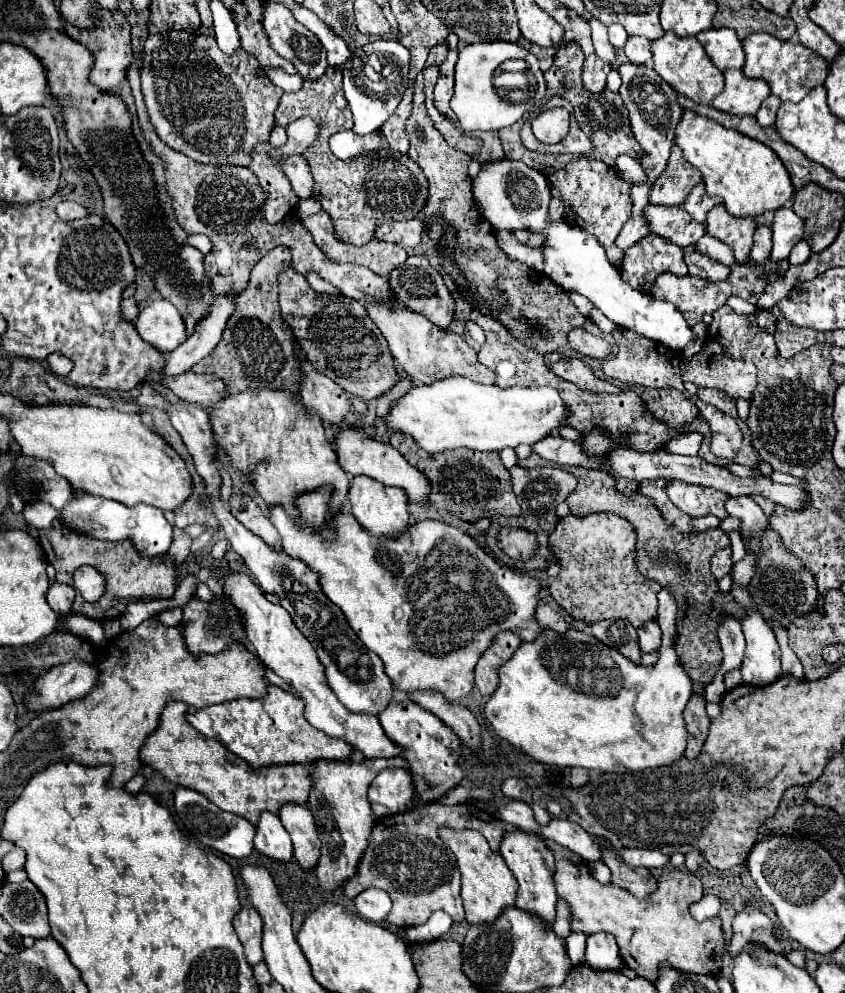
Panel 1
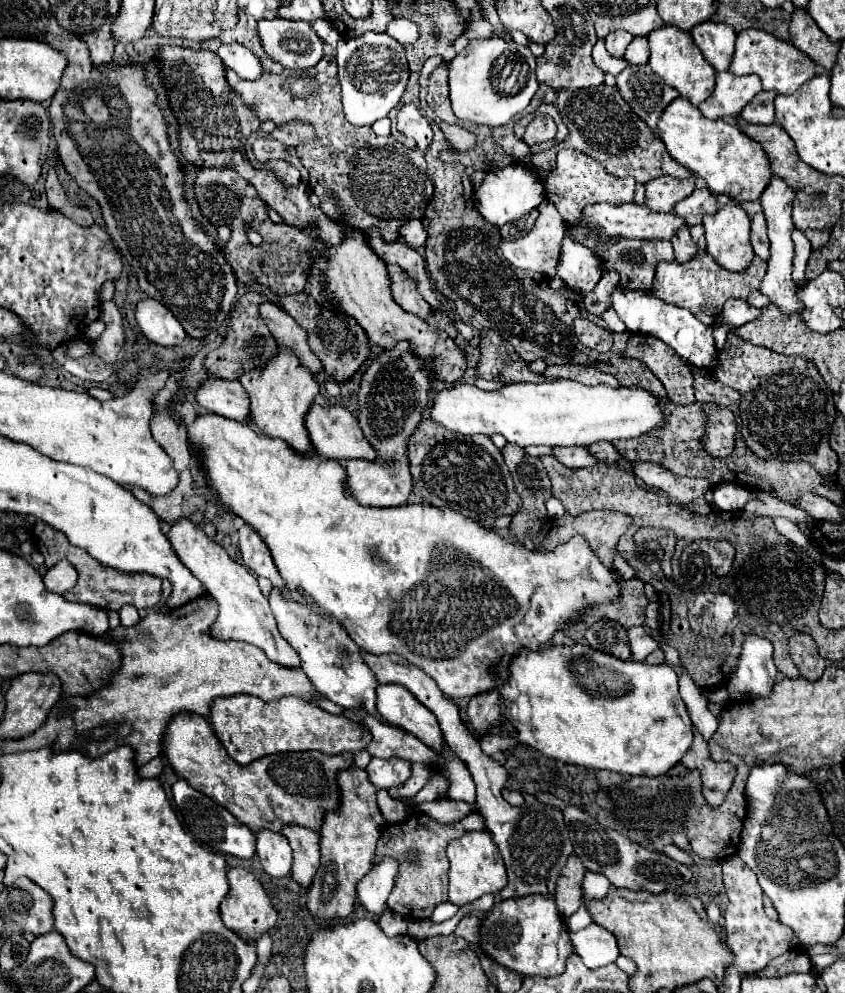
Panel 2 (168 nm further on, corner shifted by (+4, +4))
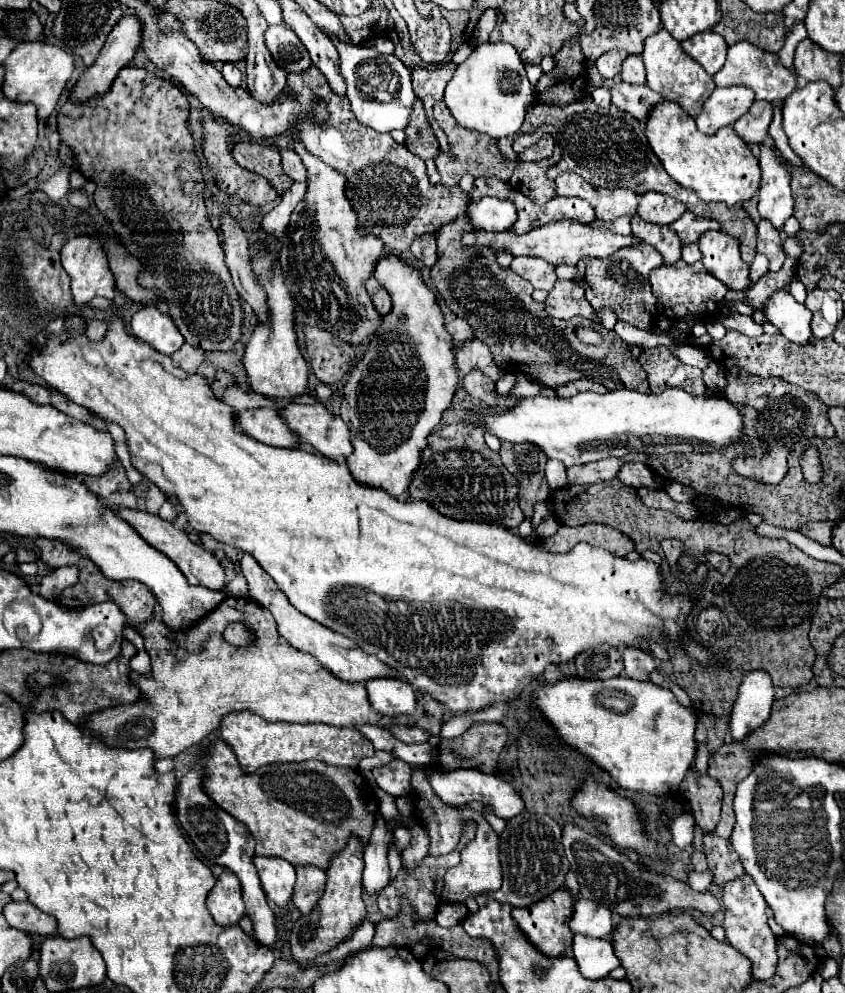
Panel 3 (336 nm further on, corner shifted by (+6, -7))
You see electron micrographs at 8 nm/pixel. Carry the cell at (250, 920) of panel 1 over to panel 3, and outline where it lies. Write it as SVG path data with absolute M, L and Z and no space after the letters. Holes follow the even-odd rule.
M224 871L212 893L208 895L208 911L220 927L238 925L242 917L246 917L246 905L242 901L242 887L234 873Z

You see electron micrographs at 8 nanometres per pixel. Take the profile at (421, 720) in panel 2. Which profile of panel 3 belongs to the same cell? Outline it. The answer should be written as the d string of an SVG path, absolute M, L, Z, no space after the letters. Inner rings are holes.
M376 679L376 683L366 683L366 691L368 691L370 705L380 715L398 717L398 715L412 715L416 711L416 695L414 695L414 689L412 689L410 683L406 683L402 679Z

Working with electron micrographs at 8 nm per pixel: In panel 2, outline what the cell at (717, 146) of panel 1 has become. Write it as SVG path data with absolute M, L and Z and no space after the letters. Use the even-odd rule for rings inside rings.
M686 98L672 100L658 122L658 136L668 154L684 168L706 180L714 194L726 194L734 200L758 200L768 186L772 170L758 142L750 140L738 126L726 120L708 120Z

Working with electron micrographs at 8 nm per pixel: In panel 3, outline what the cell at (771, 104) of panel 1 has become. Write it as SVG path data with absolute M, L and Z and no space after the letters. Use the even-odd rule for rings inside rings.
M754 101L748 113L744 113L734 123L734 129L746 143L764 143L764 139L768 137L768 127L772 123L772 113L774 113L772 103Z

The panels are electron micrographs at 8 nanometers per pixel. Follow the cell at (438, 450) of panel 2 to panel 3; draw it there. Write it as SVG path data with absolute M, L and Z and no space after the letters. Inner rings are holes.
M460 421L428 435L428 445L422 451L408 493L412 499L428 501L438 513L458 521L496 523L506 529L516 529L524 521L518 507L516 479L506 471L500 455L488 449L484 431Z

